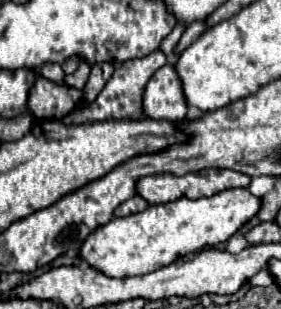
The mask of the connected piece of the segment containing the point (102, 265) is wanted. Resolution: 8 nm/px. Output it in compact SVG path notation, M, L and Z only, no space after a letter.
M246 187L226 189L196 201L182 197L172 203L150 205L142 213L112 219L84 241L80 257L108 277L144 275L170 265L182 255L228 241L254 215L258 215L258 199L254 199Z

